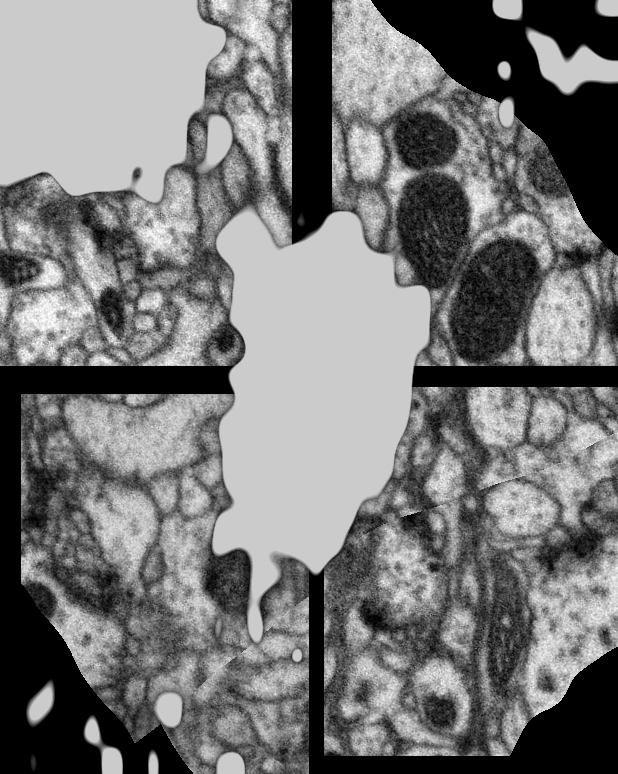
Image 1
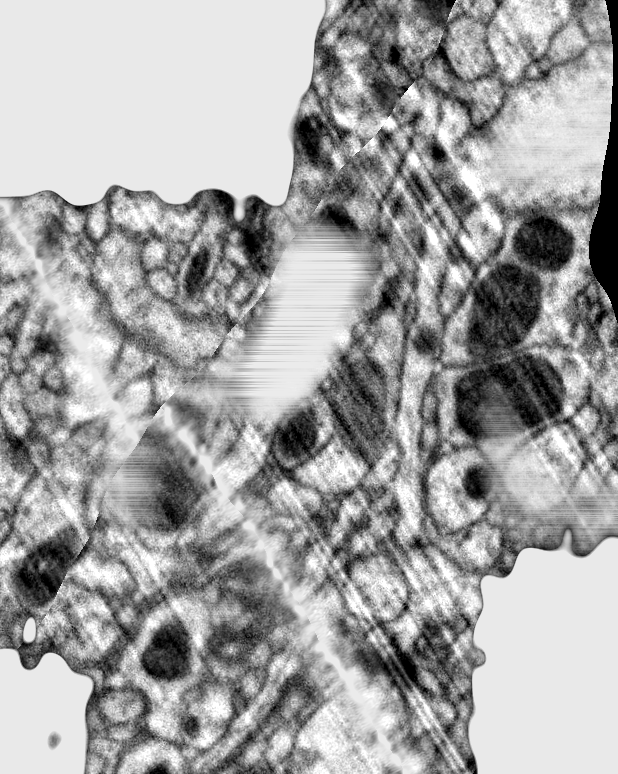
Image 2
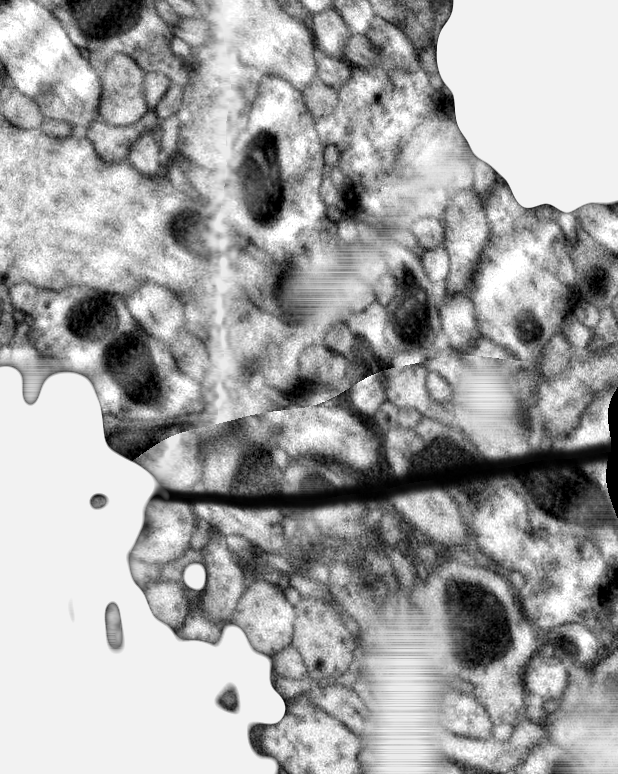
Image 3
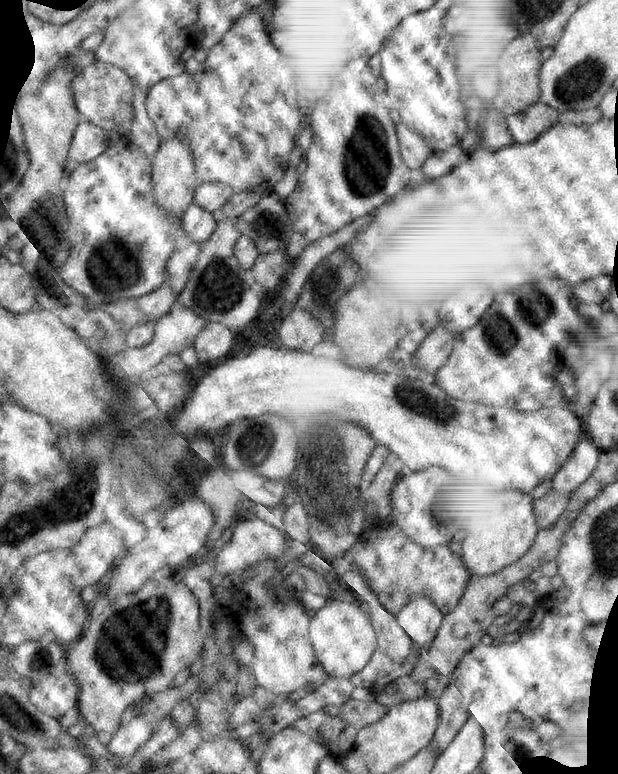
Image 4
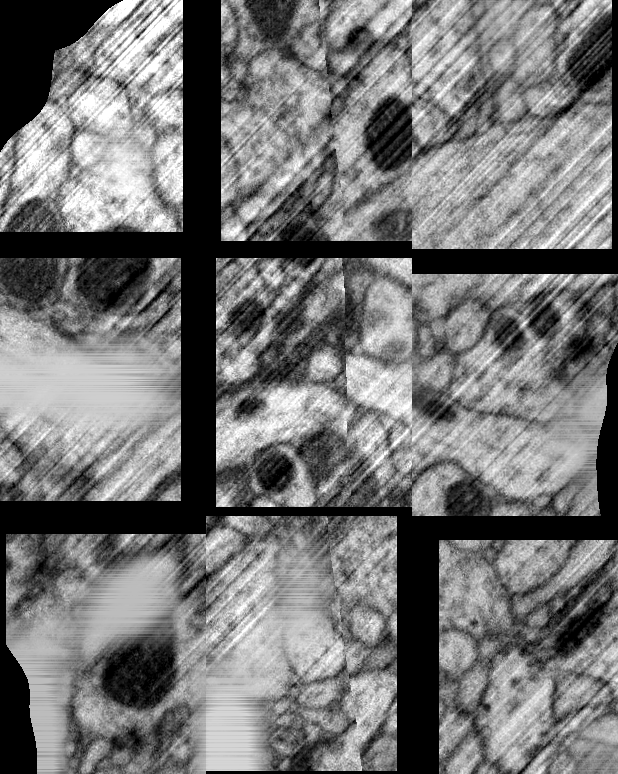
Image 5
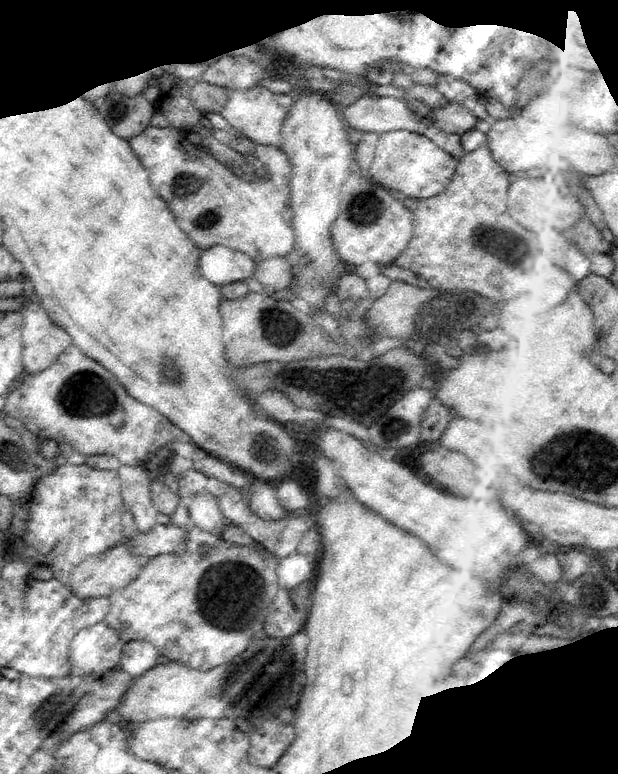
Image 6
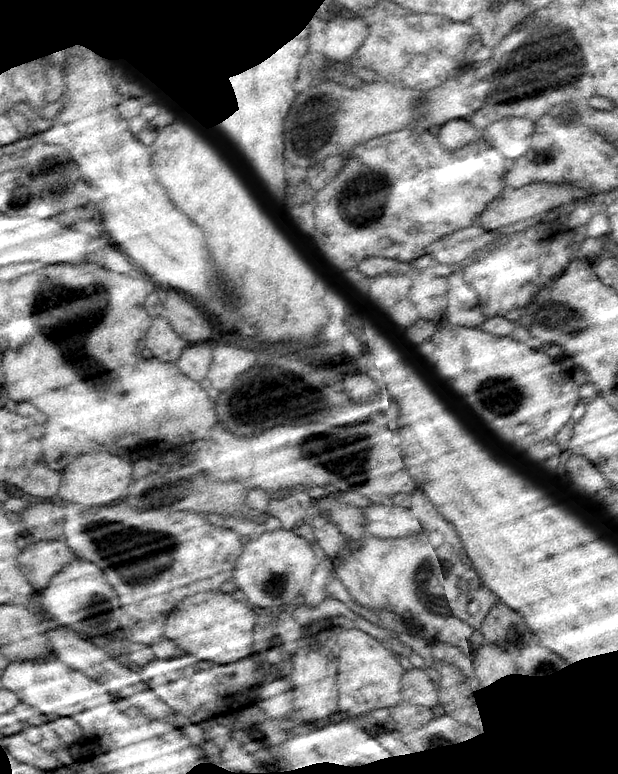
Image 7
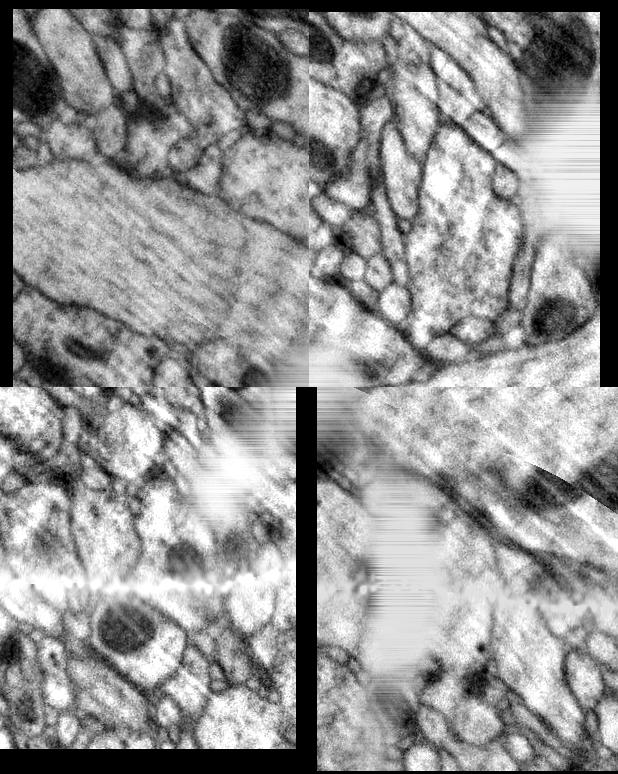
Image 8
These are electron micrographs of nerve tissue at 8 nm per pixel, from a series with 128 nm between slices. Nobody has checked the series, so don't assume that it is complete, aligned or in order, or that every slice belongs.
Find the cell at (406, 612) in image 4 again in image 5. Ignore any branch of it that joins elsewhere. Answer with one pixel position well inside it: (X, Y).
(455, 653)

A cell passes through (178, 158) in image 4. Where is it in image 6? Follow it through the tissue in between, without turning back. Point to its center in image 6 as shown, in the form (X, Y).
(100, 572)

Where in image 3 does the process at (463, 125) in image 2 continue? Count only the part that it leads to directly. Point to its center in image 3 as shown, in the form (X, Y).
(143, 155)

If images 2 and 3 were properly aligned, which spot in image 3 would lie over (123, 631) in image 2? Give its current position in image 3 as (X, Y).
(526, 598)

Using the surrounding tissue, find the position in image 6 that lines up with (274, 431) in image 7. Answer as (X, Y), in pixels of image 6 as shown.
(361, 360)

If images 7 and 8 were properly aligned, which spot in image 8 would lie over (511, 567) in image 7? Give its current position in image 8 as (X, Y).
(48, 270)

